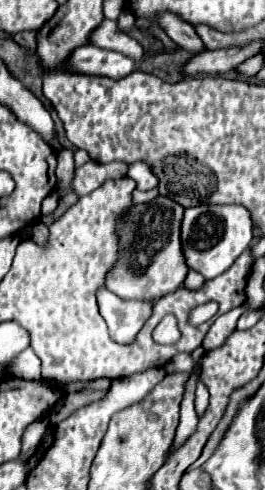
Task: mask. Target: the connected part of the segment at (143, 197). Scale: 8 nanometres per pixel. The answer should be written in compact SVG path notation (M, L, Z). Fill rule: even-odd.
M158 188L145 192L135 189L132 192L132 201L134 204L149 203L149 201L152 201L158 194L159 194Z

